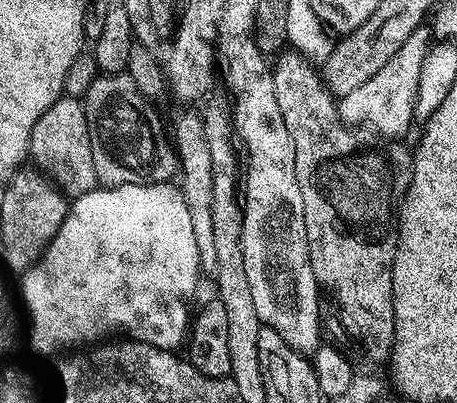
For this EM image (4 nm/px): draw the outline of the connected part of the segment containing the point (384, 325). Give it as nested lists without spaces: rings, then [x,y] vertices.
[[[287,48],[277,55],[273,63],[274,87],[276,88],[276,104],[280,104],[280,116],[284,116],[284,124],[292,136],[292,144],[296,152],[296,180],[300,184],[300,196],[304,196],[304,224],[306,225],[306,235],[308,236],[308,252],[310,253],[310,263],[312,272],[316,276],[319,287],[326,290],[338,301],[338,306],[342,309],[342,318],[346,321],[346,330],[366,349],[366,354],[374,362],[386,362],[391,357],[394,348],[394,305],[392,304],[392,264],[396,256],[398,247],[398,211],[412,180],[414,171],[414,160],[411,151],[405,150],[401,141],[387,138],[386,135],[378,133],[373,128],[367,128],[362,124],[351,124],[342,117],[339,103],[335,95],[330,93],[322,80],[322,75],[316,69],[315,63],[311,62],[306,55],[299,53],[293,48]]]

